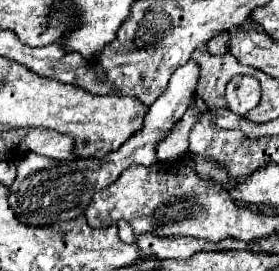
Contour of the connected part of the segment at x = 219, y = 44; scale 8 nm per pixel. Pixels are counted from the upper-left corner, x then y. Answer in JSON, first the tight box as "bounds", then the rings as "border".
{"bounds":[208,33,228,55],"border":[[[218,33],[218,37],[212,37],[212,41],[208,41],[208,51],[218,53],[218,55],[228,53],[226,43],[228,43],[228,33]]]}

